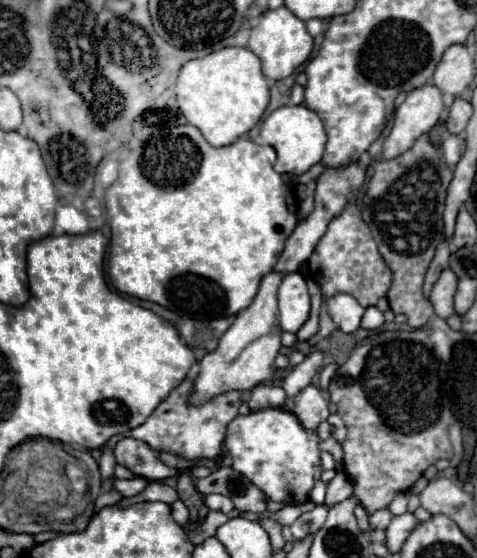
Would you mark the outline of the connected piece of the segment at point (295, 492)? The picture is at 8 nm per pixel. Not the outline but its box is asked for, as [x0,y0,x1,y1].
[225,407,321,505]

